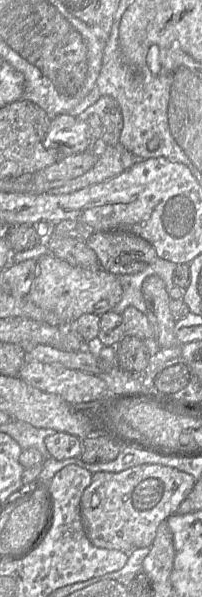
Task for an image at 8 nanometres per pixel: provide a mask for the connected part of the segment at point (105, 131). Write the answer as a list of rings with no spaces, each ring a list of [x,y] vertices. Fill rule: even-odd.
[[[101,96],[79,116],[91,129],[93,140],[102,146],[117,145],[123,127],[118,102],[110,96]]]

